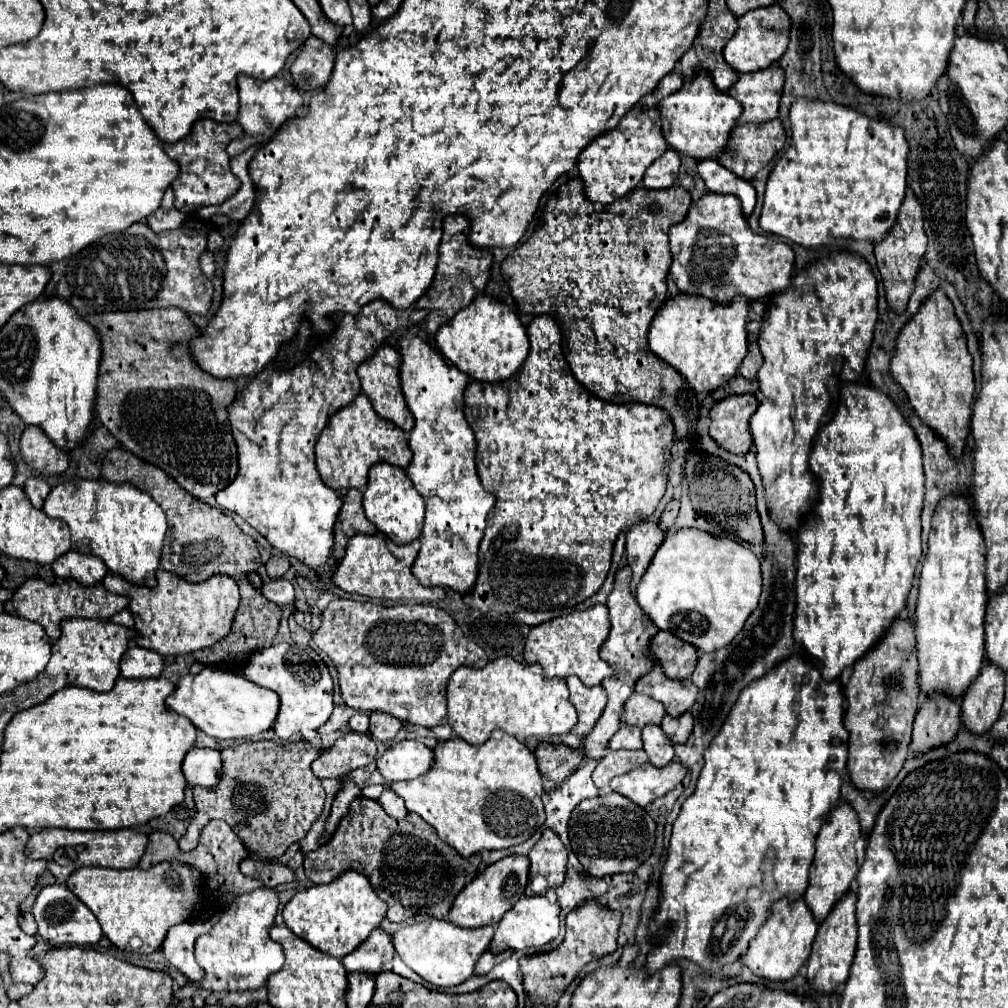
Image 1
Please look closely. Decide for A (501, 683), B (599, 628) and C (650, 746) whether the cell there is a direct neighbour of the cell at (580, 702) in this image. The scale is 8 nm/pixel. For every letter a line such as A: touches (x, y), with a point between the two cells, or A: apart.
A: touches (571, 704)
B: touches (581, 682)
C: apart

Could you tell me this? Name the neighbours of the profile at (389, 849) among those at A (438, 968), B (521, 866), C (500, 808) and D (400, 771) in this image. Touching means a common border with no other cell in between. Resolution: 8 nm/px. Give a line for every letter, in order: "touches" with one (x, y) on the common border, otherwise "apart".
A: touches (435, 917)
B: touches (461, 890)
C: touches (441, 838)
D: apart

